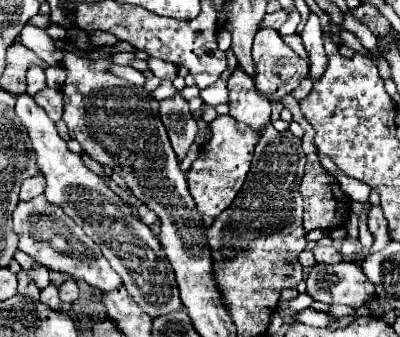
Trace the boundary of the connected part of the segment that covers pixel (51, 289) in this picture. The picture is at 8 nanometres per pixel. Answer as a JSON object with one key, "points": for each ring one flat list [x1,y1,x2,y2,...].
{"points":[[48,285,42,293,40,293,40,303,46,305,48,309,54,309,58,311,60,307,60,299,58,299,58,289,54,285]]}

